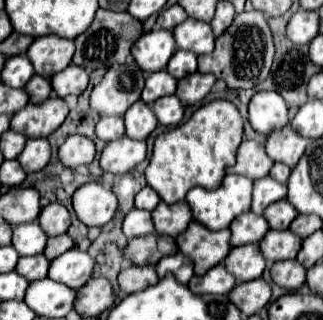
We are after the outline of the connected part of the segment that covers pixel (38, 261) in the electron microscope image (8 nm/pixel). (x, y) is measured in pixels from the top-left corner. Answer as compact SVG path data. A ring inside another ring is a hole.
M43 253L31 255L31 257L21 257L17 263L17 271L23 277L27 277L29 281L43 279L43 277L47 277L47 271L49 271L49 259Z

